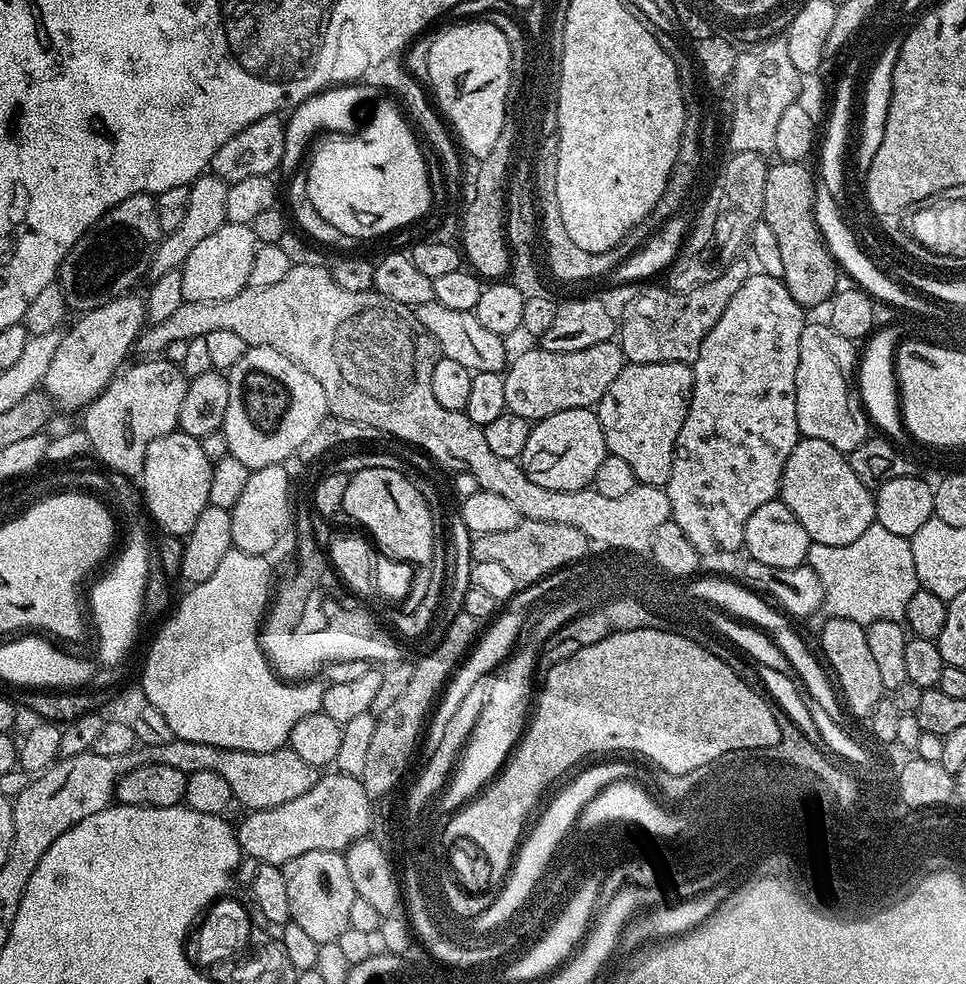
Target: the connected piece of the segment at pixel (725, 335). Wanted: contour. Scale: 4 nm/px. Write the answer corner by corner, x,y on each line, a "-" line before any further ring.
762,271
750,274
746,278
746,282
742,282
742,286
738,286
738,294
734,294
734,298
730,298
730,302
726,306
726,310
722,310
722,318
718,318
718,322
714,322
714,330
710,330
710,334
706,334
706,338
702,342
702,346
698,350
698,358
691,365
692,370
692,404
688,407
686,414
686,422
682,422
682,430
678,434
678,442
674,450
674,458
672,459
672,469
670,470
670,478
666,485
666,491
670,498
670,510
672,511
671,520
678,526
682,526
682,531
686,533
686,538
690,538
690,542
694,542
694,546
701,554
708,552
740,552
744,547
744,535
746,534
746,522
750,522
750,514
754,514
754,510
758,510
758,506
766,506
766,502
777,499
780,490
780,479
782,478
782,470
786,466
786,458
790,458
790,450
794,450
794,446
801,440
801,434
798,430
798,410
796,409
796,375
798,374
798,350
802,342
802,330
806,323
805,309
801,308
798,302
794,302
794,298
790,294
790,290
784,285
783,279
778,276
767,276

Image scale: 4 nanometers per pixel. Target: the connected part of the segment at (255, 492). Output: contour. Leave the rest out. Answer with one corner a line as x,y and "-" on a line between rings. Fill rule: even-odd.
283,464
257,468
250,474
250,479
246,482
244,493
238,498
238,502
230,510
232,513
232,546
242,550
246,554
258,554
268,556
271,548
284,536
284,531
289,531
290,521
294,516
292,500
288,497
289,476
286,474

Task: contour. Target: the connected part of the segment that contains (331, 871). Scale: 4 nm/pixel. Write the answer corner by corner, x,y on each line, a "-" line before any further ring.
310,850
310,854
298,854
283,866
286,891
290,902
291,923
302,926
320,945
337,940
350,922
350,906
356,901
354,882
350,882
350,870
339,852

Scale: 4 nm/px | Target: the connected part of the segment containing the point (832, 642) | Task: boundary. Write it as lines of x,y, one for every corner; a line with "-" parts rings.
830,618
819,625
820,648
823,659
838,685
842,704
849,712
854,712
855,717
867,713
868,709
878,706
878,702
885,695
882,678
878,675
878,665
870,654
870,645
866,642
865,625
850,622
850,618

